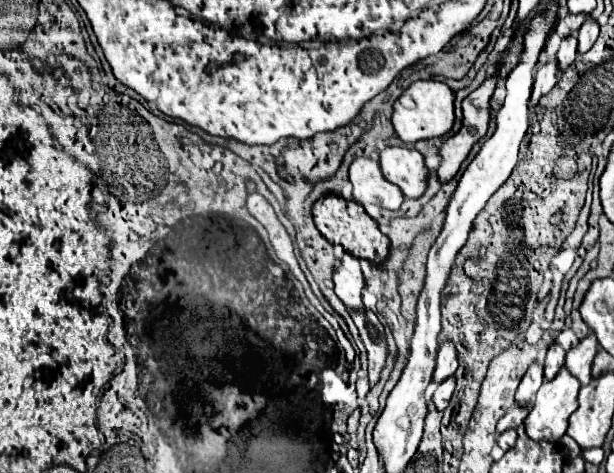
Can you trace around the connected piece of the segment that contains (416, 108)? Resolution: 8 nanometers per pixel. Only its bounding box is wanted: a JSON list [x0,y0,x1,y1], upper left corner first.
[392,80,454,144]

